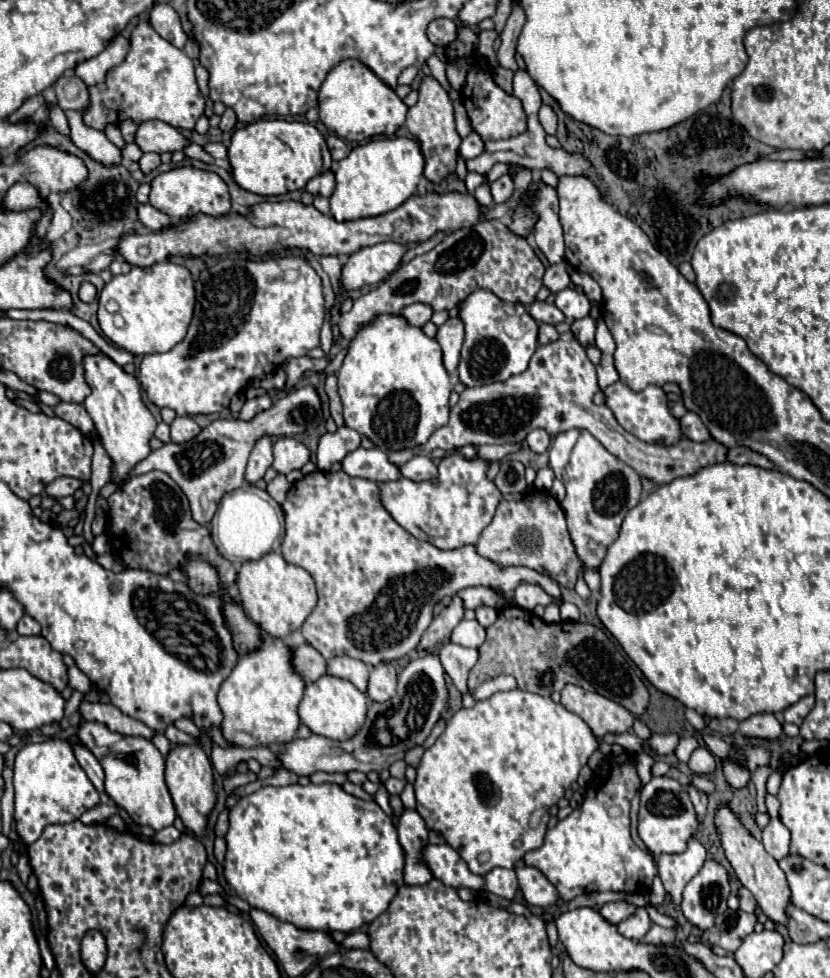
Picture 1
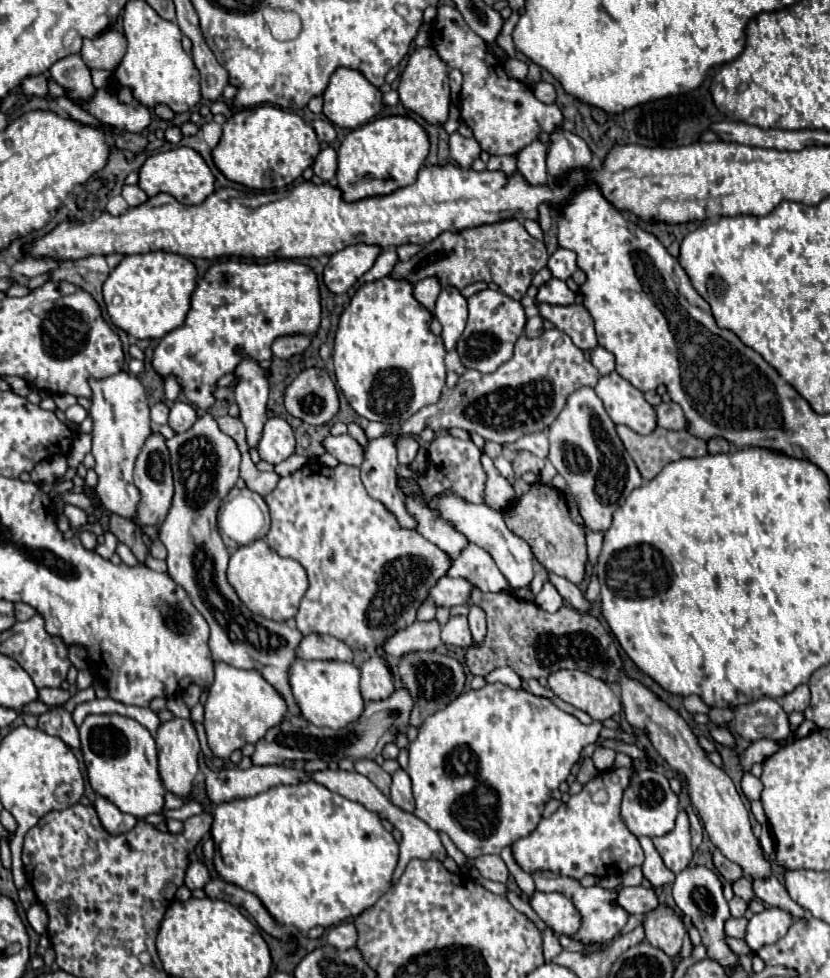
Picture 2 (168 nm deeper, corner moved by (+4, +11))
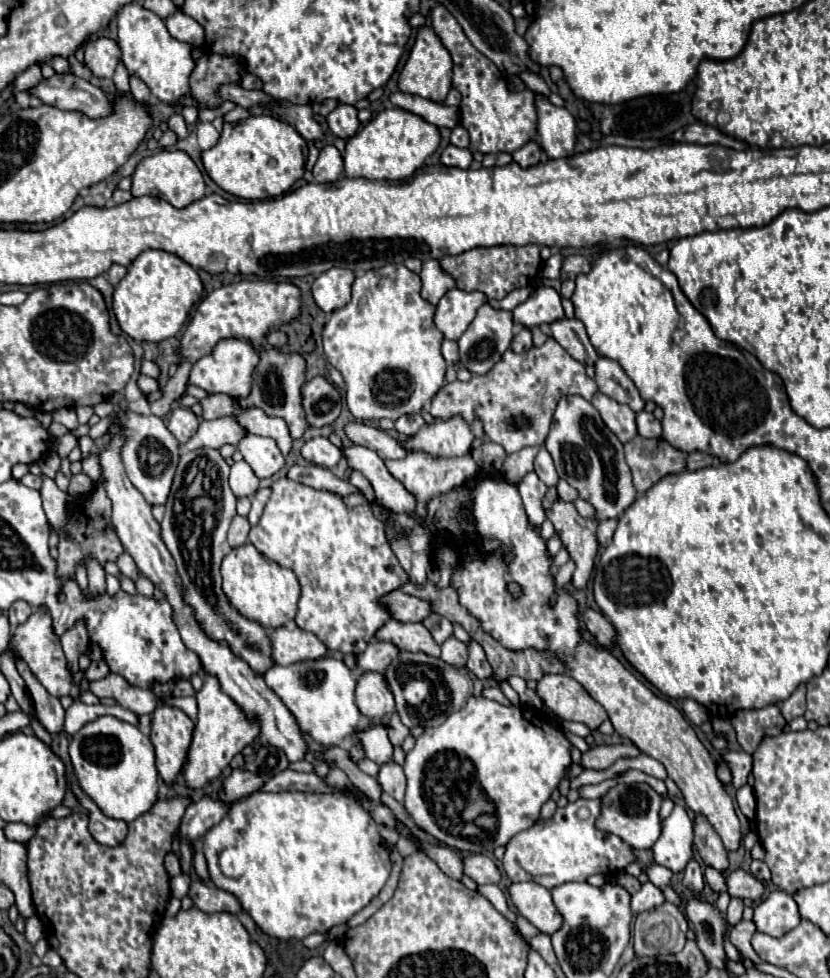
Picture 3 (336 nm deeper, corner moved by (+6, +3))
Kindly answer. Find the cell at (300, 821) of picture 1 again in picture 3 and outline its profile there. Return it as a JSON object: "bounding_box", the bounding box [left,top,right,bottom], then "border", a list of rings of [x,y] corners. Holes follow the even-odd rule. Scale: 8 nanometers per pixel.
{"bounding_box":[204,792,392,939],"border":[[[254,792],[230,807],[228,815],[216,825],[216,839],[208,839],[204,851],[214,885],[232,893],[254,923],[276,939],[304,939],[310,933],[326,935],[334,925],[346,923],[380,893],[392,867],[372,817],[356,799],[342,793]]]}

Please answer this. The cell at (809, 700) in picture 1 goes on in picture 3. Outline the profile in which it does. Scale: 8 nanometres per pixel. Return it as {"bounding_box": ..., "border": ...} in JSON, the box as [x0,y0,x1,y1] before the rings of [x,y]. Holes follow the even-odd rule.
{"bounding_box":[780,683,806,723],"border":[[[800,683],[798,687],[796,687],[796,691],[786,699],[786,701],[782,701],[780,703],[780,711],[782,711],[782,715],[784,715],[784,719],[790,723],[792,719],[796,719],[796,717],[800,717],[800,715],[804,715],[804,711],[806,711],[806,685],[804,683]]]}

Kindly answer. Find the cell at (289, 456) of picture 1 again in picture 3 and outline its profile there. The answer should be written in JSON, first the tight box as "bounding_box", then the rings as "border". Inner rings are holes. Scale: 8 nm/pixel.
{"bounding_box":[238,435,284,479],"border":[[[246,435],[240,441],[238,451],[244,455],[244,461],[250,465],[254,475],[260,479],[272,477],[276,471],[284,467],[284,457],[270,437]]]}

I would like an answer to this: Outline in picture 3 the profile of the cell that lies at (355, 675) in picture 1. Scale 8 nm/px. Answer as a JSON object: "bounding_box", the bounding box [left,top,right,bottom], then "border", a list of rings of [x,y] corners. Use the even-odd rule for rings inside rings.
{"bounding_box":[268,627,326,665],"border":[[[300,627],[270,629],[268,637],[272,637],[272,661],[276,665],[292,665],[296,661],[320,659],[326,655],[326,645]]]}

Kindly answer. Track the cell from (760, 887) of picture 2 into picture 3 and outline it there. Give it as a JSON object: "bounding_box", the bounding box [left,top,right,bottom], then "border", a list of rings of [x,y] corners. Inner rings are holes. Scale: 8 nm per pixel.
{"bounding_box":[726,869,764,901],"border":[[[734,869],[726,875],[726,891],[730,897],[758,901],[764,895],[764,885],[748,871]]]}

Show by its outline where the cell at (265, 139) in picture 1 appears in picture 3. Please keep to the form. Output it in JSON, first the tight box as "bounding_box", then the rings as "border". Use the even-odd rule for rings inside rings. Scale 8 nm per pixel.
{"bounding_box":[202,115,308,201],"border":[[[258,115],[234,125],[224,123],[220,141],[212,149],[202,151],[202,165],[226,193],[254,201],[286,193],[304,175],[306,157],[308,145],[292,125],[272,115]]]}

